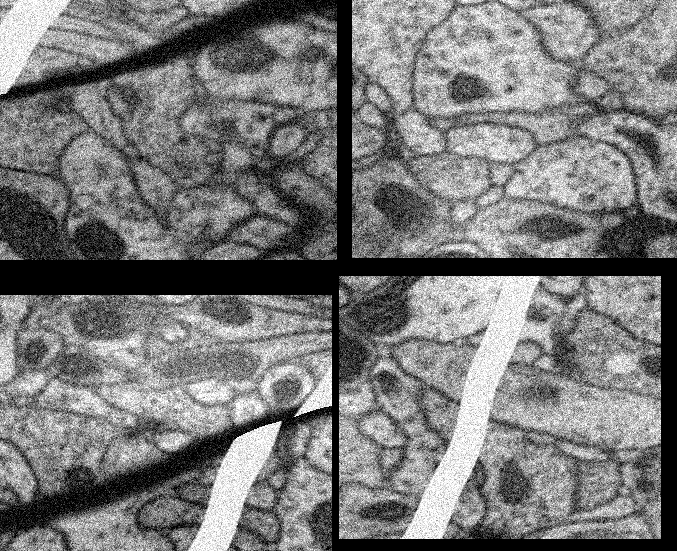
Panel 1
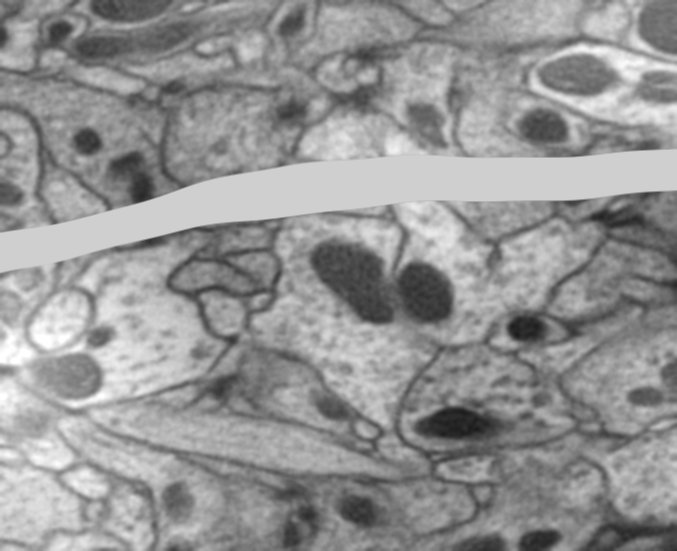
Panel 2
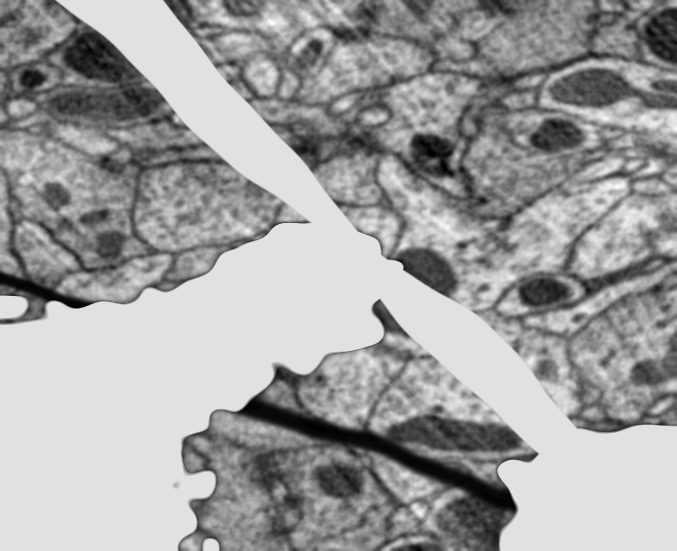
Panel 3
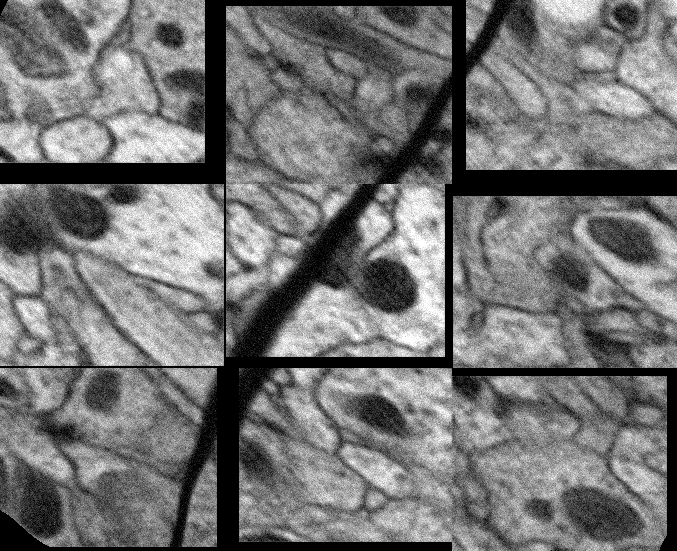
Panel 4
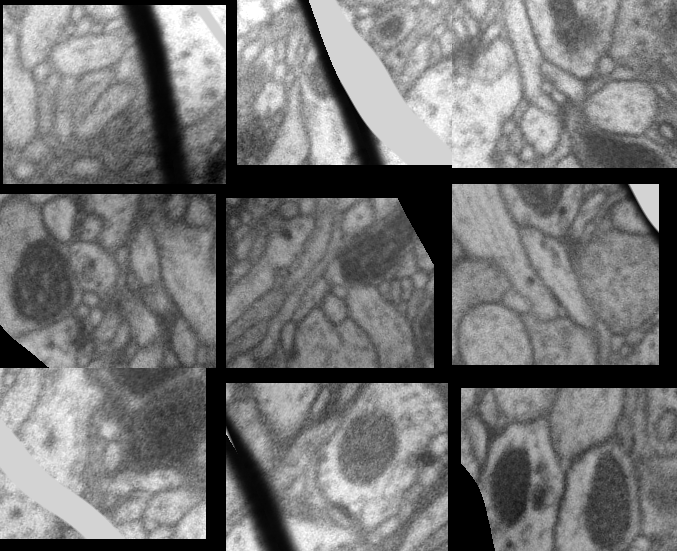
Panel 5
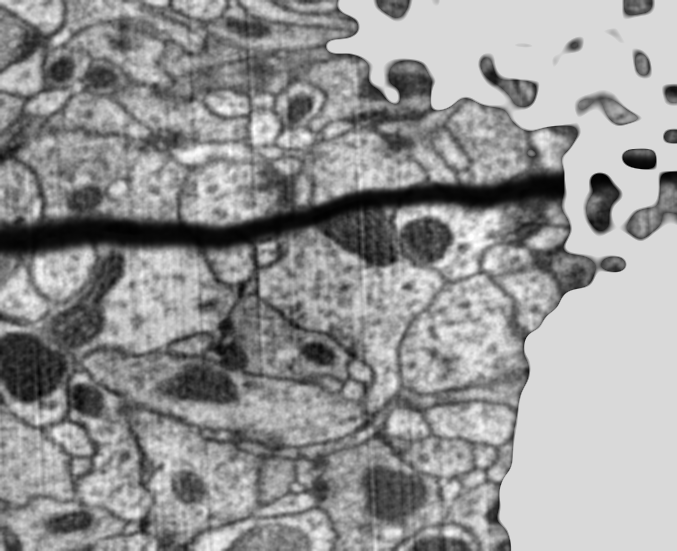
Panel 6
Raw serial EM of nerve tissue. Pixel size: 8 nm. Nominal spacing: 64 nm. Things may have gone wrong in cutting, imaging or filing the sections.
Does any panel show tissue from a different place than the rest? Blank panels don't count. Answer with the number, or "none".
5

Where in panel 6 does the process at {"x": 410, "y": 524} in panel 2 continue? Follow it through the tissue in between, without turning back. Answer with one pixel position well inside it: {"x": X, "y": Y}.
{"x": 433, "y": 457}

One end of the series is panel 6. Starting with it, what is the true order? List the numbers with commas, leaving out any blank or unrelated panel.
6, 1, 4, 2, 3

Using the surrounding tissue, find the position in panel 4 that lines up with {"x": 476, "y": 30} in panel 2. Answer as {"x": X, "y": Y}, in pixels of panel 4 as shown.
{"x": 561, "y": 134}

